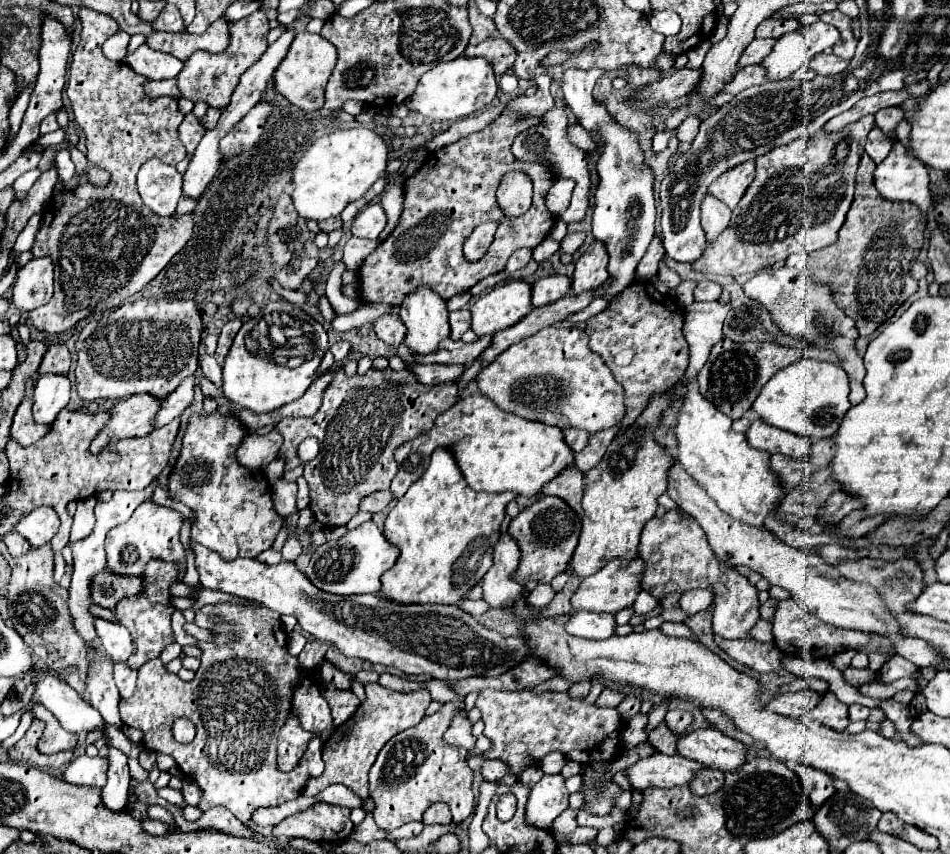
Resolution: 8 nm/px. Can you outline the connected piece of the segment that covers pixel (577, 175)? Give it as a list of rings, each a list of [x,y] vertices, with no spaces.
[[[555,99],[555,105],[545,113],[545,121],[541,125],[537,125],[535,129],[527,129],[527,133],[521,133],[515,143],[513,143],[513,155],[521,161],[551,161],[551,165],[555,165],[555,169],[559,169],[559,177],[569,177],[577,181],[575,187],[575,197],[571,199],[569,209],[561,215],[561,219],[565,223],[573,223],[573,221],[581,221],[589,209],[589,191],[591,191],[591,179],[589,179],[589,167],[585,161],[585,153],[581,149],[577,149],[575,145],[569,143],[567,139],[567,127],[569,127],[569,119],[567,119],[567,101],[565,99]]]

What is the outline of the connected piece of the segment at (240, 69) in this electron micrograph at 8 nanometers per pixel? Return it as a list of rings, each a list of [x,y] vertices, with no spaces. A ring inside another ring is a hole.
[[[263,9],[255,11],[247,19],[229,23],[229,47],[221,53],[193,53],[187,61],[183,71],[179,73],[179,89],[183,97],[191,101],[207,101],[211,107],[223,109],[229,105],[231,93],[235,91],[235,85],[239,83],[239,77],[261,59],[261,55],[267,49],[267,33],[269,33],[269,19]]]

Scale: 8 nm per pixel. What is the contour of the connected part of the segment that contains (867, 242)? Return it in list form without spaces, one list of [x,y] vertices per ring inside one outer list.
[[[863,155],[857,169],[855,199],[839,231],[837,247],[829,245],[811,255],[811,271],[817,271],[815,277],[835,289],[837,305],[851,315],[861,335],[871,335],[889,321],[917,291],[917,283],[911,277],[911,263],[925,243],[927,229],[927,219],[915,203],[889,201],[879,195],[873,185],[873,171],[875,163],[869,155]]]

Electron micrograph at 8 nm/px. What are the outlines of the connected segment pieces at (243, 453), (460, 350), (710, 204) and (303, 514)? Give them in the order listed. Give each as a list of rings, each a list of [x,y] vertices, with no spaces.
[[[273,429],[271,433],[263,435],[263,437],[259,437],[255,433],[247,435],[243,439],[243,445],[237,449],[239,463],[249,469],[263,469],[277,457],[281,443],[283,443],[283,437],[279,435],[277,429]]]
[[[485,335],[475,343],[463,343],[463,341],[451,341],[451,339],[443,339],[439,343],[439,349],[429,353],[429,355],[417,355],[413,353],[415,363],[441,363],[441,365],[471,365],[471,361],[475,361],[481,353],[483,347],[487,347],[491,343],[493,335]]]
[[[705,197],[703,199],[703,211],[701,211],[701,225],[707,235],[707,241],[715,241],[729,225],[731,221],[731,211],[727,211],[725,205],[719,205],[715,197]]]
[[[307,506],[305,509],[301,510],[299,512],[299,519],[297,523],[297,534],[301,534],[303,532],[307,532],[307,525],[310,524],[315,520],[315,517],[313,517],[313,512],[311,509],[309,509],[309,506]]]

